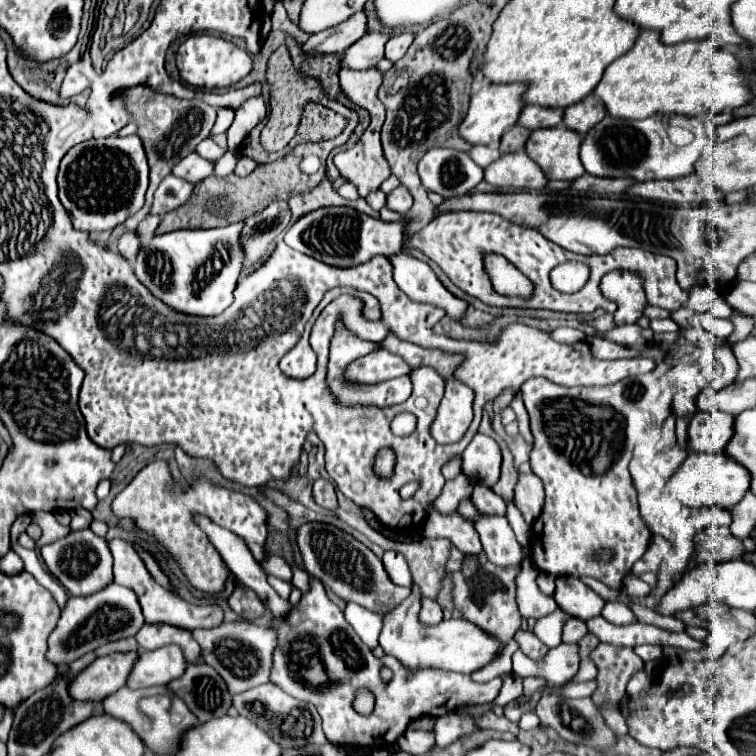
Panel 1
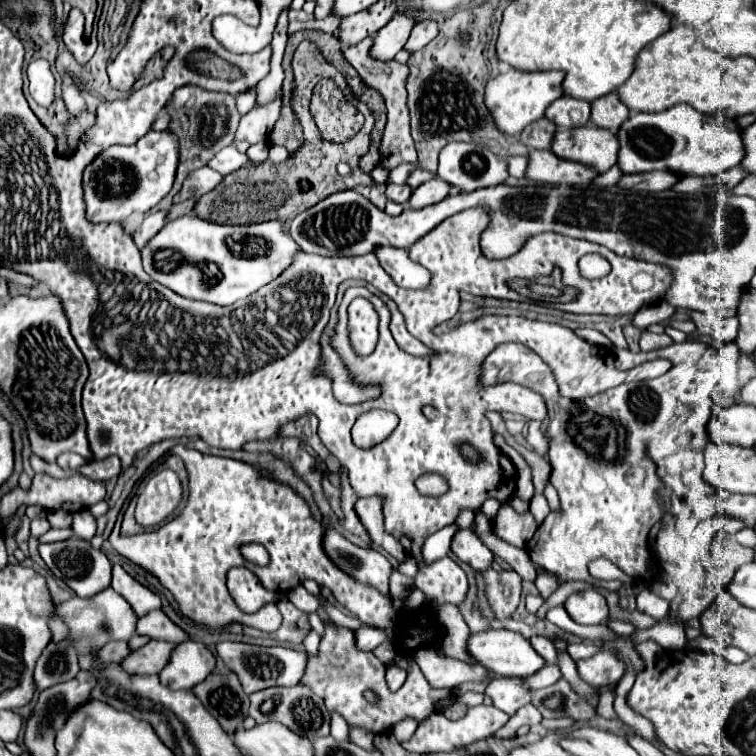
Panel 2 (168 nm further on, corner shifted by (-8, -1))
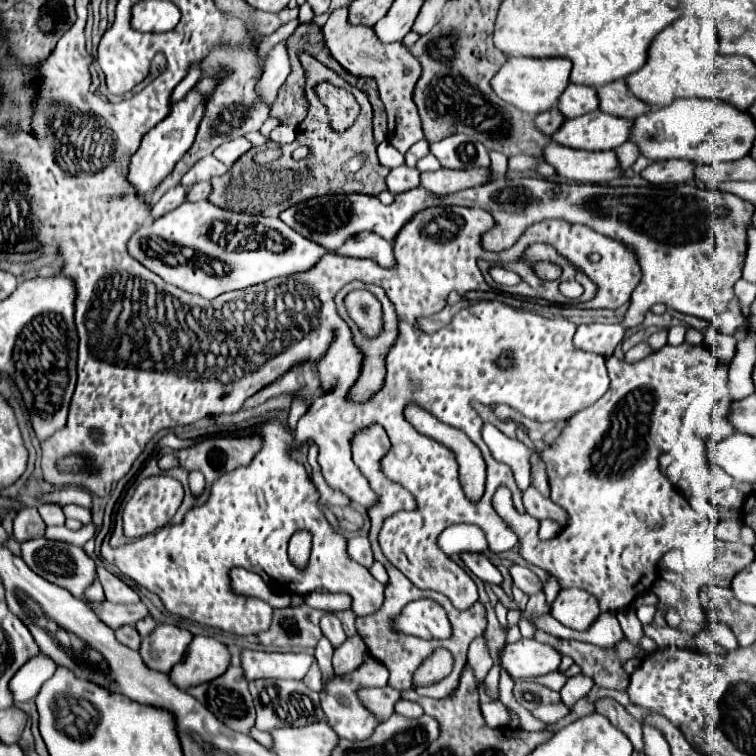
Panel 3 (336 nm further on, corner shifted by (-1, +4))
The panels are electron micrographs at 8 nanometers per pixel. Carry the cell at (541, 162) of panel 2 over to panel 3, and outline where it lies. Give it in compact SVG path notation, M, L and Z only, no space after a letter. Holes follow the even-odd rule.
M550 142L542 150L542 156L556 170L558 176L570 182L602 184L620 178L620 168L614 150L588 152L588 150L574 150Z

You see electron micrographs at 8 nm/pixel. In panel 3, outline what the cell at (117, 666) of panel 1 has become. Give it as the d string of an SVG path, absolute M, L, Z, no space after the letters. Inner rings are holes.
M158 624L152 634L142 638L140 656L148 668L168 672L184 654L192 634L172 624Z

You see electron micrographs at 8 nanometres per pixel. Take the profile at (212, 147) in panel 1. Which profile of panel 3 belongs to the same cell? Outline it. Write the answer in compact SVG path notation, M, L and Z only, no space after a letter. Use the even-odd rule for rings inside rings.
M280 42L278 46L272 48L270 56L266 58L266 70L260 82L256 84L256 96L260 98L260 102L272 108L272 104L276 102L276 94L288 74L290 74L290 62L286 54L286 42Z

